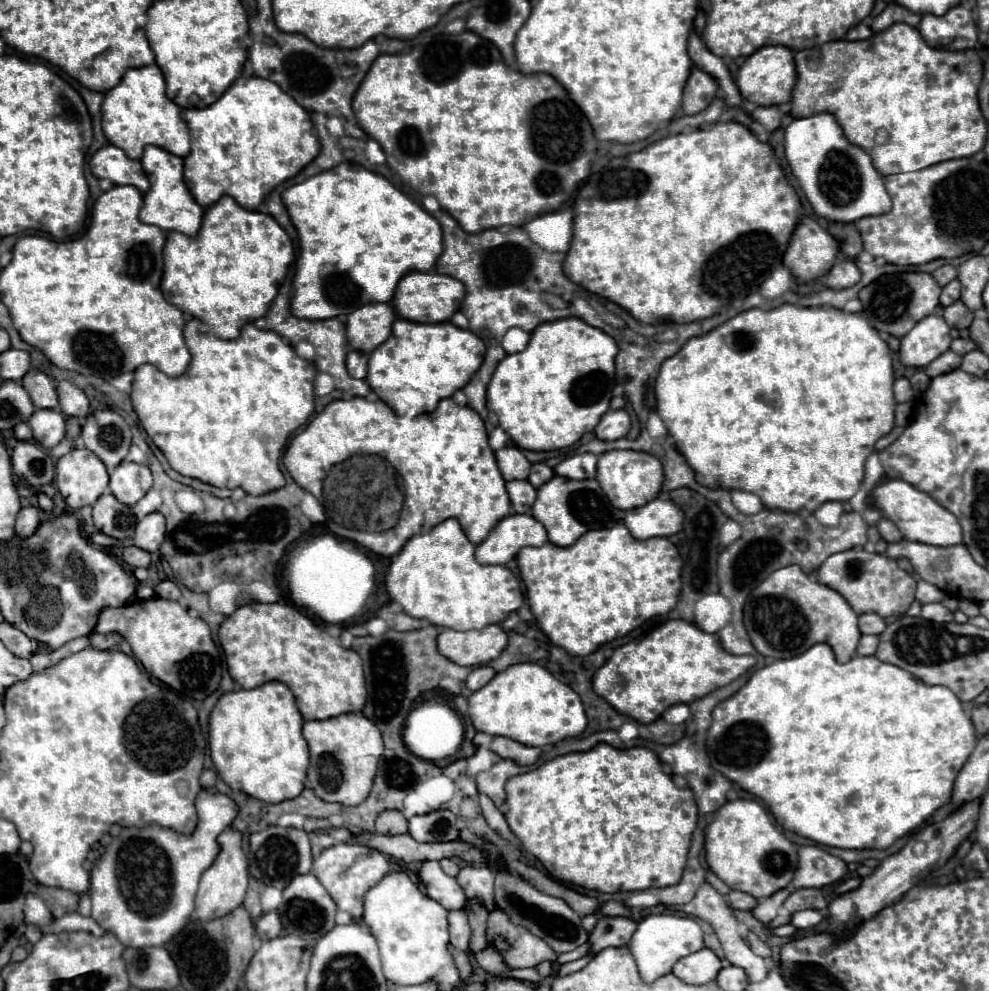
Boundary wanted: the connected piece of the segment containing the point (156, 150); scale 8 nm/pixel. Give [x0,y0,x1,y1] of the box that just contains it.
[139,146,203,236]

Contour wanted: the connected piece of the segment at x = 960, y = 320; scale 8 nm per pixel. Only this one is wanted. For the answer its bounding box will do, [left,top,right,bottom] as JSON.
[943,302,973,328]

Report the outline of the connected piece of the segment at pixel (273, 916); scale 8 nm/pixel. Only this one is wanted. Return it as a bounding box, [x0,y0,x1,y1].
[255,910,283,940]

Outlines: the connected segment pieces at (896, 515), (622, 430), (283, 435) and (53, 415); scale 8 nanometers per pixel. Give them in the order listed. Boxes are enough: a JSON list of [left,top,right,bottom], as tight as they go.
[[873,480,963,546],[595,410,631,440],[131,318,315,496],[29,410,65,448]]

